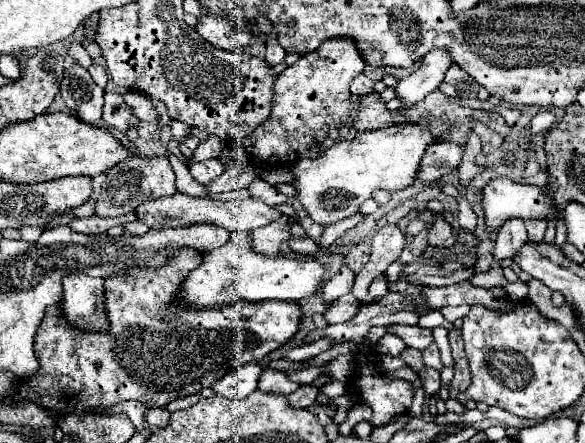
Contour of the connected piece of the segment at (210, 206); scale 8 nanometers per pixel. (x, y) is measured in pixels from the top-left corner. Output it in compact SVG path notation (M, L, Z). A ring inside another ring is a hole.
M173 194L161 200L151 200L149 204L141 204L141 208L135 210L139 220L145 222L149 228L181 228L181 226L191 226L191 224L215 224L221 228L227 228L231 232L235 230L255 230L259 226L265 226L273 222L279 212L271 206L267 206L261 200L249 198L243 202L217 202L209 198L193 198L189 194Z

